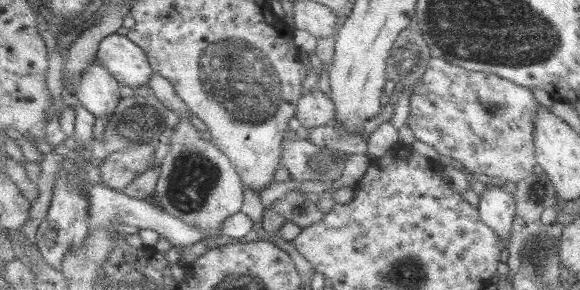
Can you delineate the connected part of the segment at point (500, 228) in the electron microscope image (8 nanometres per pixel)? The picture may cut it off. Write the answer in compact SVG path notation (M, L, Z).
M489 183L484 185L485 190L480 195L476 207L481 221L485 222L498 237L508 242L513 216L516 213L513 195L502 191L500 185L491 186Z

